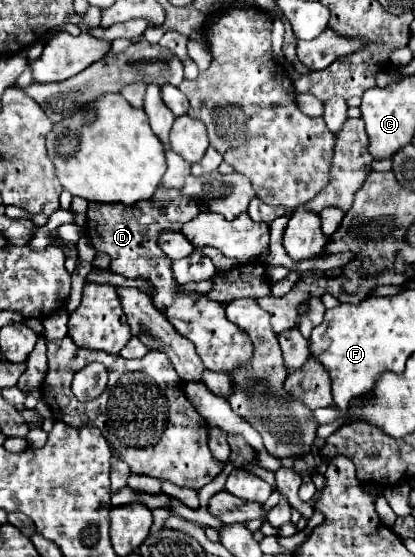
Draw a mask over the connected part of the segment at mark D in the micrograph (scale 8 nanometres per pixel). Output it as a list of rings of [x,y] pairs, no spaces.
[[[159,186],[151,200],[151,208],[149,202],[137,202],[133,206],[89,204],[87,226],[83,226],[83,232],[87,232],[95,250],[103,250],[111,256],[111,272],[125,278],[145,278],[155,286],[155,308],[167,316],[181,336],[195,344],[205,368],[231,374],[237,366],[251,360],[251,340],[225,318],[225,306],[221,302],[211,302],[205,294],[179,294],[179,284],[171,274],[171,260],[157,246],[157,236],[167,228],[167,222],[189,222],[195,214],[199,214],[195,200],[181,196],[179,190],[163,190],[163,186]]]

